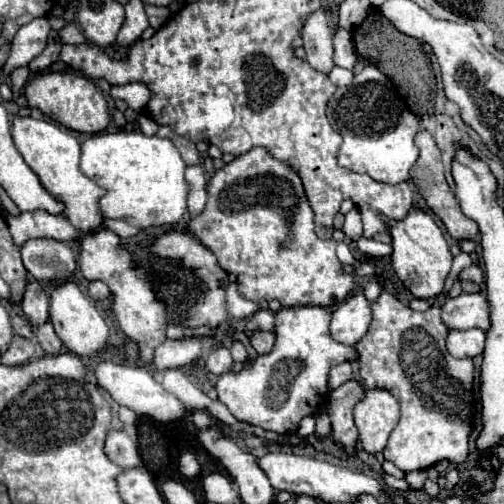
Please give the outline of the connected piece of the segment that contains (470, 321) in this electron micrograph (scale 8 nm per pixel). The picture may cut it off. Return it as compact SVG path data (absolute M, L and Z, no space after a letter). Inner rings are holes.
M484 292L461 293L459 297L447 297L441 307L443 323L449 329L483 329L489 331L489 301Z

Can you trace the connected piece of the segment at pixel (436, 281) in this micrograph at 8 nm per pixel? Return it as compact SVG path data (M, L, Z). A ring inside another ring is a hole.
M413 205L401 221L389 219L385 215L381 215L381 219L389 225L391 247L393 247L391 265L395 269L397 277L403 281L403 285L419 299L429 299L429 297L443 293L443 283L449 275L453 255L449 251L449 245L441 233L441 229L431 219L431 215L425 213L423 209L419 209L417 205Z

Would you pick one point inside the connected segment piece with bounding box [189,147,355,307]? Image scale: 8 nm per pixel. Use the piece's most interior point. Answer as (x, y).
(257, 220)

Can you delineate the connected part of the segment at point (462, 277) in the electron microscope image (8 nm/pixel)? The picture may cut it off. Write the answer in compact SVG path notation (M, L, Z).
M471 265L467 269L463 269L459 273L459 281L473 281L473 283L481 283L483 281L483 271L477 265Z

